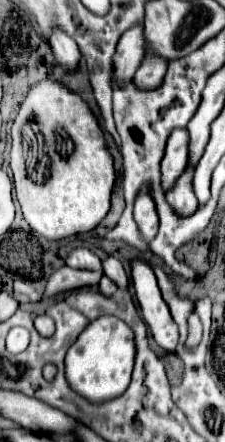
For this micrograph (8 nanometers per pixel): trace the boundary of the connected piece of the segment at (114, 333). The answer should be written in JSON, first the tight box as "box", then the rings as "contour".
{"box":[65,315,135,403],"contour":[[[103,315],[87,325],[87,329],[77,337],[77,341],[69,347],[65,357],[65,377],[71,383],[75,393],[87,397],[87,401],[105,403],[125,393],[131,383],[135,357],[133,331],[117,317]]]}

